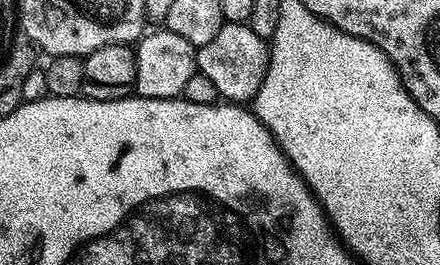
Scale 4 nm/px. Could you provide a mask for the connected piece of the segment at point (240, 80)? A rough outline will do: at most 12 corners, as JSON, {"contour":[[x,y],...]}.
{"contour":[[225,22],[196,48],[196,70],[237,105],[255,100],[269,44]]}

